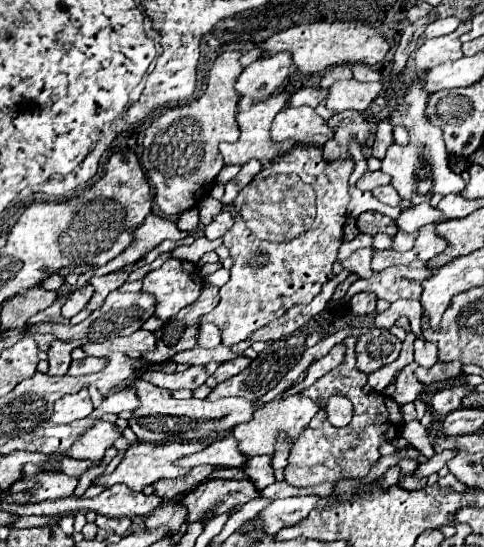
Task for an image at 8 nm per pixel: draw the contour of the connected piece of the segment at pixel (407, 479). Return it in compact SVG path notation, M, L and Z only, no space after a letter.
M403 469L403 473L401 473L401 481L399 481L399 485L403 487L403 489L421 489L421 487L425 487L425 483L427 483L427 477L417 477L417 475L413 475L413 471L411 469Z

